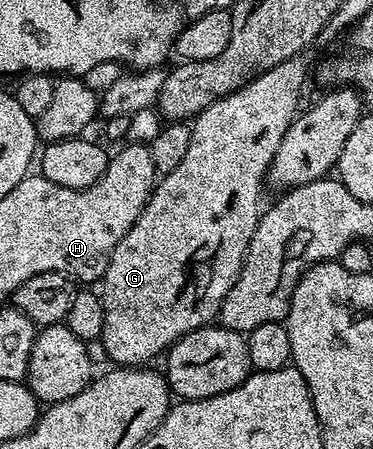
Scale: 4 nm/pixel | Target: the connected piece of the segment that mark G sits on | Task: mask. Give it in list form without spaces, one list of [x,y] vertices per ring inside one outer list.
[[[293,58],[274,66],[268,72],[253,78],[249,84],[243,84],[237,92],[231,92],[229,96],[223,96],[222,99],[214,101],[210,107],[202,110],[199,116],[191,121],[190,147],[186,150],[182,162],[178,162],[178,166],[174,166],[174,170],[165,172],[159,177],[158,183],[152,189],[152,196],[148,199],[147,206],[142,210],[142,214],[134,222],[134,226],[130,230],[126,230],[122,242],[118,242],[118,246],[114,246],[112,261],[102,277],[102,285],[104,284],[104,292],[102,291],[104,329],[100,335],[99,343],[104,344],[104,352],[113,360],[111,362],[113,365],[147,365],[152,362],[148,360],[154,359],[155,356],[163,357],[168,349],[172,347],[174,341],[185,336],[187,332],[211,325],[219,317],[220,307],[226,298],[226,294],[230,294],[234,282],[238,282],[238,274],[242,270],[244,259],[248,253],[248,243],[250,238],[254,238],[256,223],[260,221],[262,215],[260,187],[265,187],[268,166],[278,150],[278,142],[282,142],[286,130],[296,119],[298,109],[301,107],[300,87],[304,84],[304,64],[302,61],[303,59]]]

